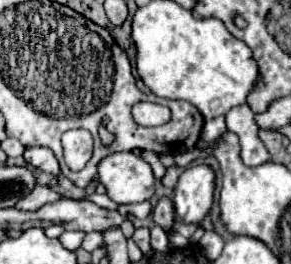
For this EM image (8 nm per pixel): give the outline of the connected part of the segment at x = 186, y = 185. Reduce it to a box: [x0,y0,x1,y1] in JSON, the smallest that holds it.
[173,165,215,225]

